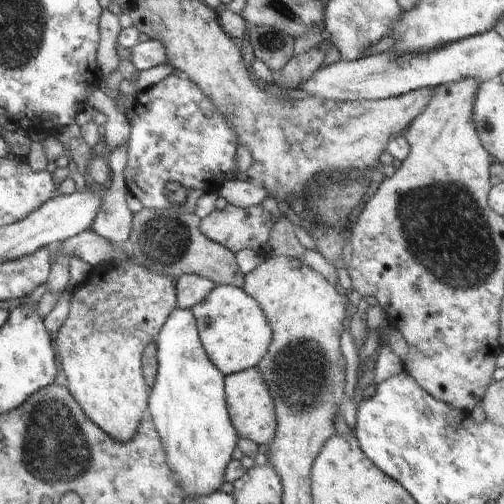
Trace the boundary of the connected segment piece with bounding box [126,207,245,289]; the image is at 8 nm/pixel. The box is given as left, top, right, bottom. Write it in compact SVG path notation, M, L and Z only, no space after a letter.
M176 207L159 211L143 208L133 214L133 225L126 242L128 259L144 268L169 276L174 281L183 274L200 275L213 283L243 288L245 275L236 265L235 253L229 248L206 238L200 232L201 218L194 213L180 212Z

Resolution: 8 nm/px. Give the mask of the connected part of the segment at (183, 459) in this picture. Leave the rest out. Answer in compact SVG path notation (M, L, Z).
M176 306L158 332L155 343L157 378L149 396L150 412L146 412L146 415L157 428L171 471L179 482L179 487L185 492L185 498L190 495L210 495L213 490L220 490L225 482L224 471L239 439L226 406L225 375L208 358L197 331L196 319L190 309Z

